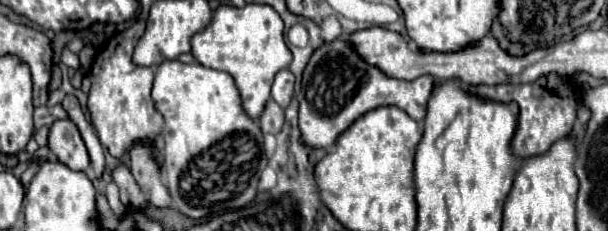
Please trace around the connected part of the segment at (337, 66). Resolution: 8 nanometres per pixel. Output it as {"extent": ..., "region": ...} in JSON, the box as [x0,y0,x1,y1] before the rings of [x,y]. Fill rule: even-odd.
{"extent":[299,37,437,149],"region":[[[337,37],[335,41],[323,43],[319,49],[315,49],[303,71],[299,95],[301,141],[311,147],[329,149],[357,117],[389,105],[403,109],[415,121],[423,121],[425,107],[435,85],[437,79],[433,79],[433,75],[421,75],[421,79],[413,79],[413,83],[389,79],[383,71],[377,71],[377,67],[365,63],[365,59],[353,51],[353,45],[345,37]]]}

